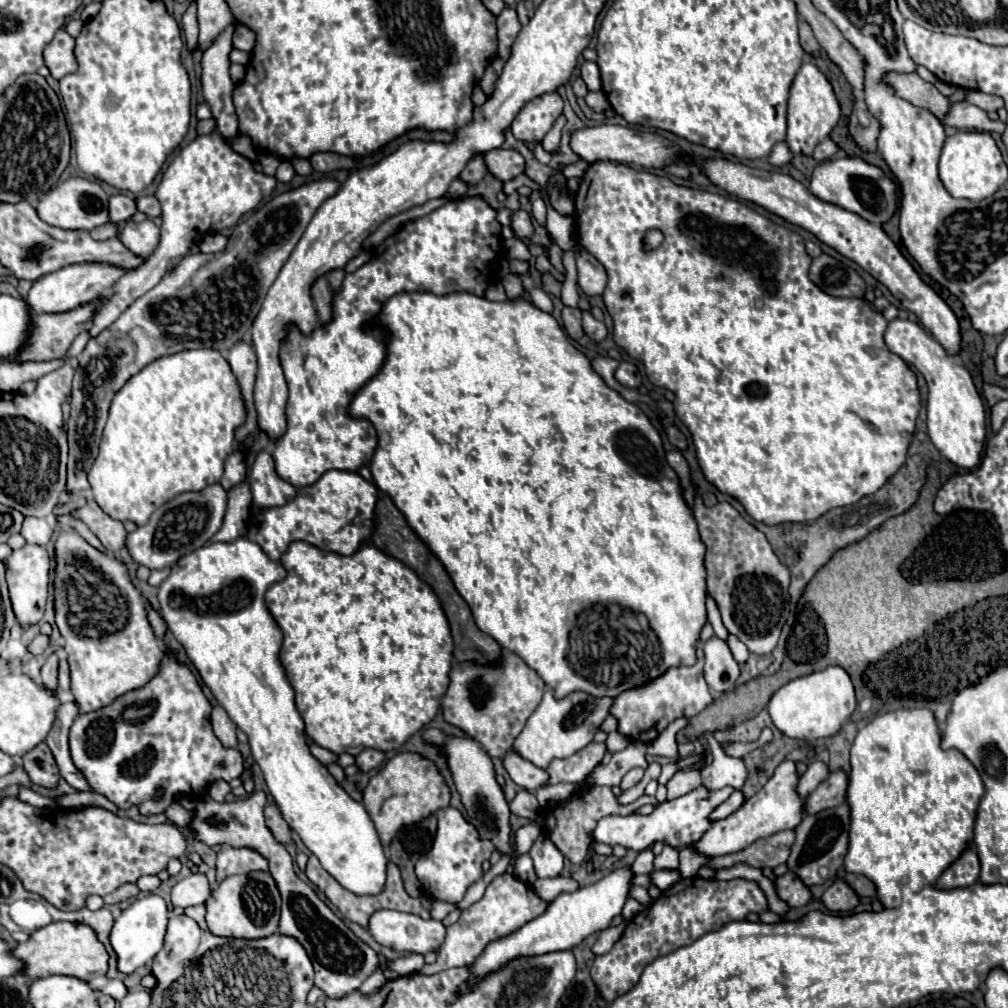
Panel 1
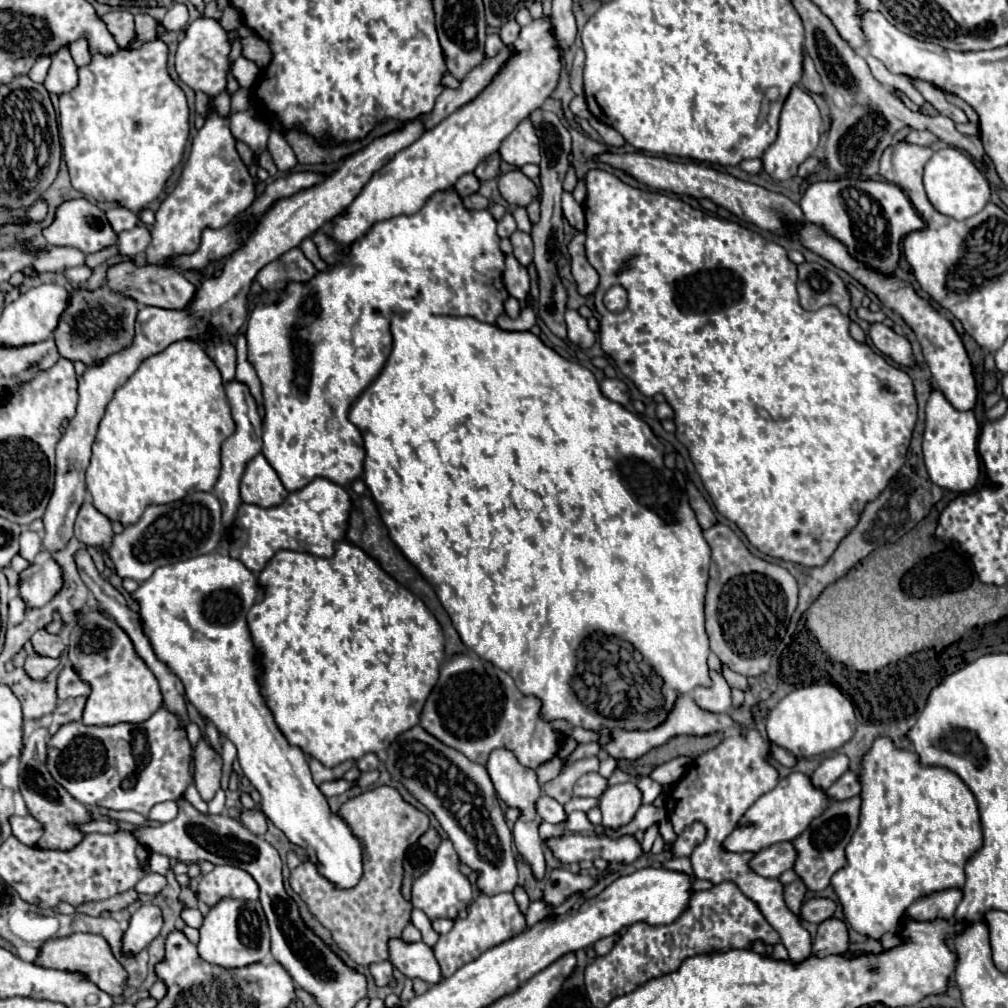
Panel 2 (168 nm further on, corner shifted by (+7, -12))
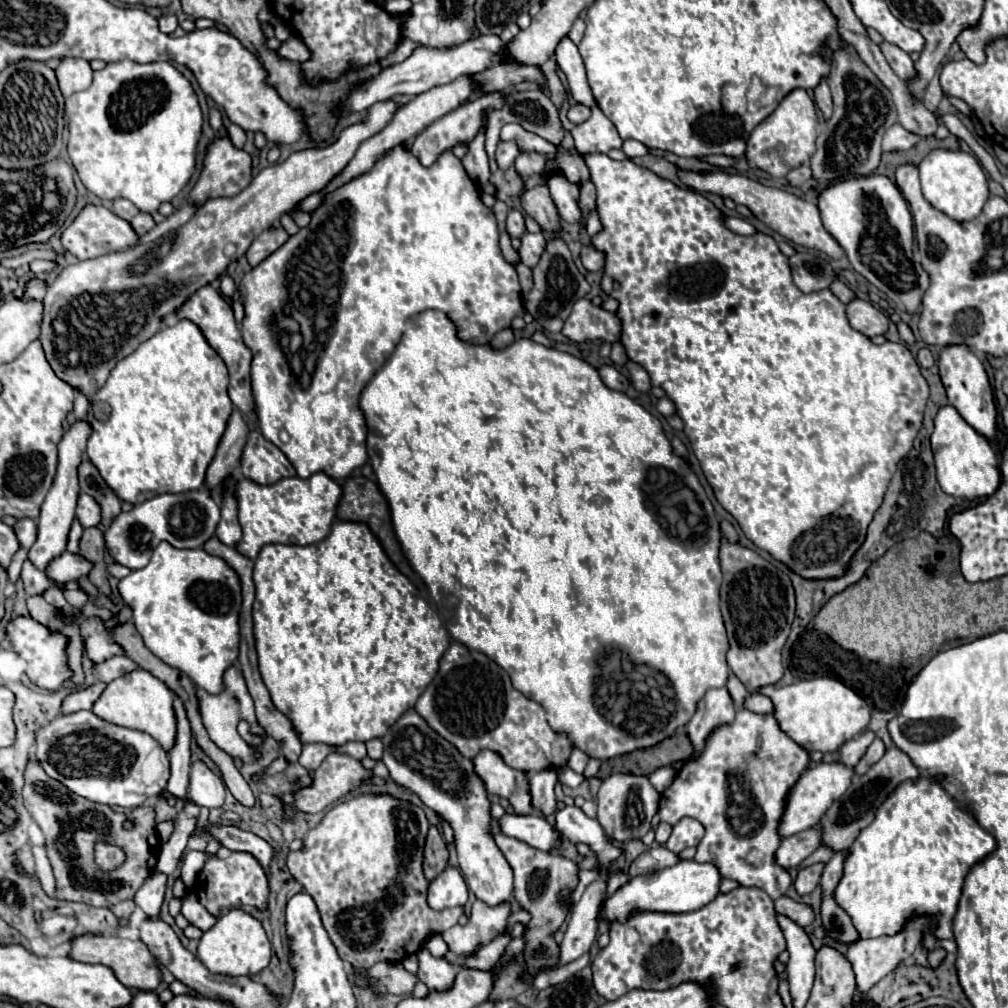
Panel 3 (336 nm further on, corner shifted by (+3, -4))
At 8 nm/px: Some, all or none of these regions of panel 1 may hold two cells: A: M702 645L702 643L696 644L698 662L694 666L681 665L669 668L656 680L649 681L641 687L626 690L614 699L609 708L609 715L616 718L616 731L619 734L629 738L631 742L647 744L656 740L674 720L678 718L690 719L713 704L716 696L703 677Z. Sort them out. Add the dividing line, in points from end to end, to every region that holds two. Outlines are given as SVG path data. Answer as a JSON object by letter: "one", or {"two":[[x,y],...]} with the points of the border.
{"A":"one"}

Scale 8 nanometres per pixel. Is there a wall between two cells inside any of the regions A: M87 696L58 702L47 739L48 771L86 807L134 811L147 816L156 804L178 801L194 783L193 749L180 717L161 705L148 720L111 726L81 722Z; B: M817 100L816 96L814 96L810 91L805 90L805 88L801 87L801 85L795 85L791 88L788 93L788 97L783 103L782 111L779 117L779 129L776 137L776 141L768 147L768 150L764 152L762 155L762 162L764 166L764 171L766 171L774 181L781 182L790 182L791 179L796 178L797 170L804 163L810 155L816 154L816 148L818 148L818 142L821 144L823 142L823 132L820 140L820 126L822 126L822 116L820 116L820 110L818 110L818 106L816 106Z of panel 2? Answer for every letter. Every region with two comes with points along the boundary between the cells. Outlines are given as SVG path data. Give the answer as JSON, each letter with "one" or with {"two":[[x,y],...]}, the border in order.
{"A":{"two":[[80,721],[75,720],[64,723],[48,737]]},"B":"one"}

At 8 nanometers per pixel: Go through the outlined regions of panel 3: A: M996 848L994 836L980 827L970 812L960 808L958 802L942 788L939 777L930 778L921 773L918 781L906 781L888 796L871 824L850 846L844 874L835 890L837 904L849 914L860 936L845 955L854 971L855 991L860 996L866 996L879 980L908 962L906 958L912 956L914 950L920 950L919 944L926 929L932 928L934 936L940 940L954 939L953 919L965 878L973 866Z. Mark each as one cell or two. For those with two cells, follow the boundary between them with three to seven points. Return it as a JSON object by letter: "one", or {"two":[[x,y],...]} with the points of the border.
{"A":{"two":[[927,928],[928,920],[924,916],[916,916],[894,935],[860,939]]}}

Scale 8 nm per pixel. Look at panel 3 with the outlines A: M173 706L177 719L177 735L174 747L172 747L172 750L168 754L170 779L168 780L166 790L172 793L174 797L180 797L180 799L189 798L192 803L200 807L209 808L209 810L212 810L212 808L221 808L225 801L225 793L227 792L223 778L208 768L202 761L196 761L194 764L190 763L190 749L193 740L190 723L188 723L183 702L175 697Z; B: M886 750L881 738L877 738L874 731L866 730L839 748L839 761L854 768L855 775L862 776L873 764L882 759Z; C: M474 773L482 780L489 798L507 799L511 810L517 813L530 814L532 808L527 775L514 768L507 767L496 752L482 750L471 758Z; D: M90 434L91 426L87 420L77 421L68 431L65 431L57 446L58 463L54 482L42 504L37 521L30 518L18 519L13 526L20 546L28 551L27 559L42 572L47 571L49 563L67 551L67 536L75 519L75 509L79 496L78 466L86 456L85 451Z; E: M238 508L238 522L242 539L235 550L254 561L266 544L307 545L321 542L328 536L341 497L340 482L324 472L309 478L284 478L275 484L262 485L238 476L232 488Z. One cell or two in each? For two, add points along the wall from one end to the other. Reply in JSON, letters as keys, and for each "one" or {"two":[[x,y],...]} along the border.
{"A":{"two":[[192,764],[186,789],[188,797]]},"B":{"two":[[876,738],[869,744],[865,753],[854,767]]},"C":"one","D":{"two":[[37,521],[35,524],[36,535],[31,546],[26,550]]},"E":"one"}

